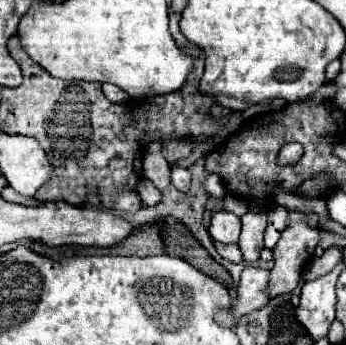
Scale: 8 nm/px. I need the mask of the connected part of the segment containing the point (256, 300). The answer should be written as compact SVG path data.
M247 266L239 282L239 302L231 312L221 312L217 318L223 326L233 326L241 314L261 310L273 298L269 296L269 270L261 266Z

